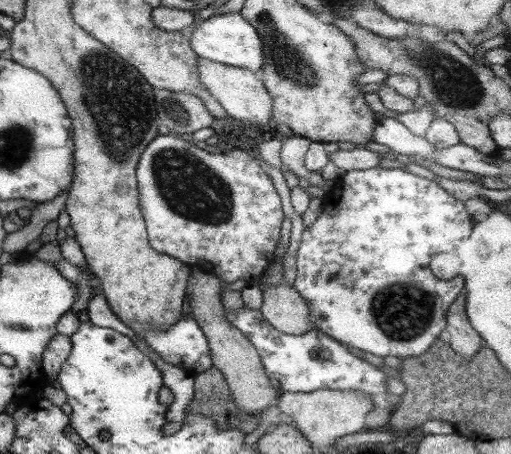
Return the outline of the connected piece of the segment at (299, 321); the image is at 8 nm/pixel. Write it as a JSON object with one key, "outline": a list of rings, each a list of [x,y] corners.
{"outline":[[[285,282],[269,284],[261,293],[259,311],[272,328],[293,336],[301,336],[312,329],[308,307],[292,286]]]}

